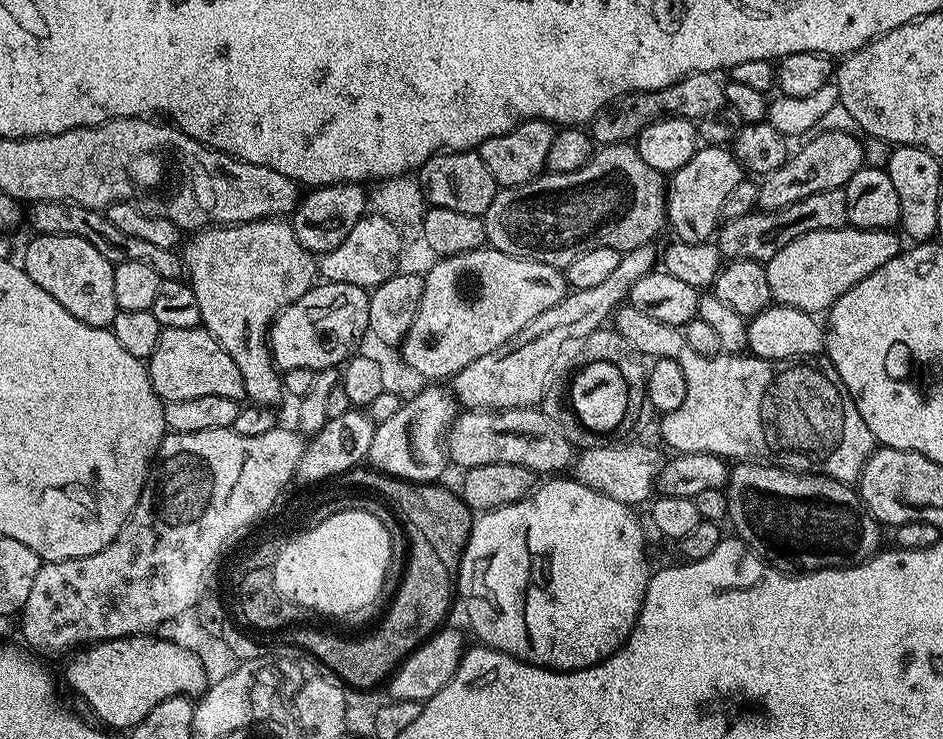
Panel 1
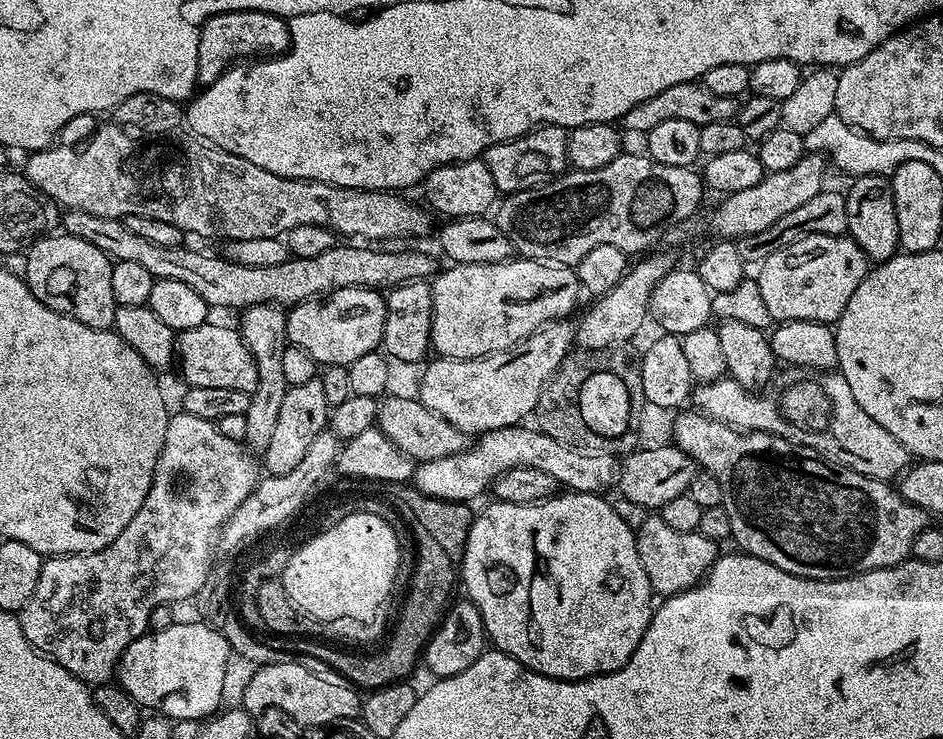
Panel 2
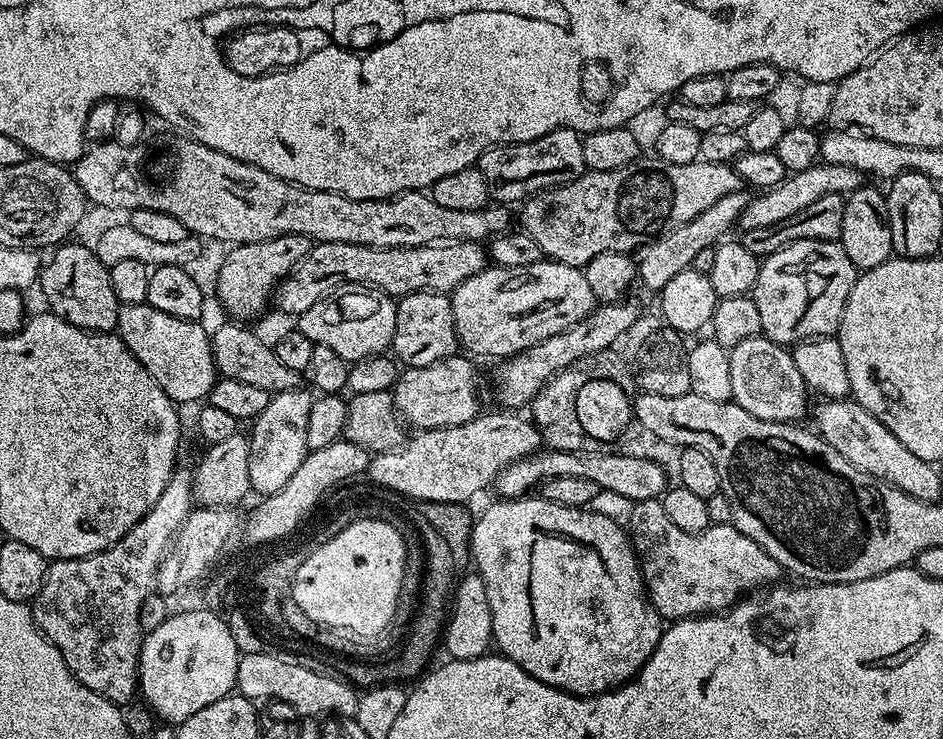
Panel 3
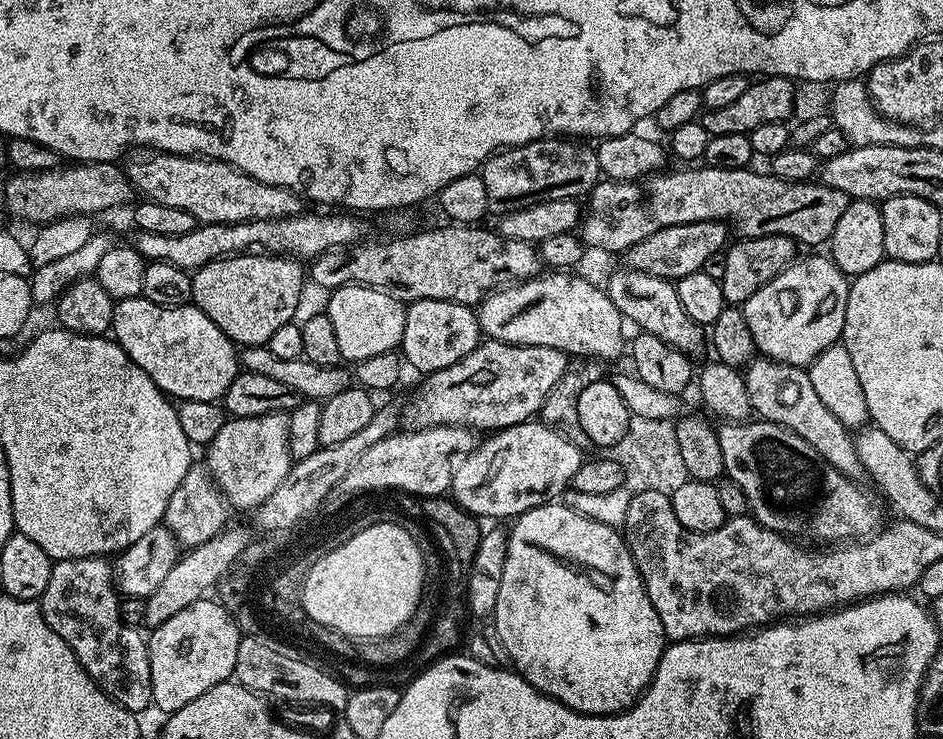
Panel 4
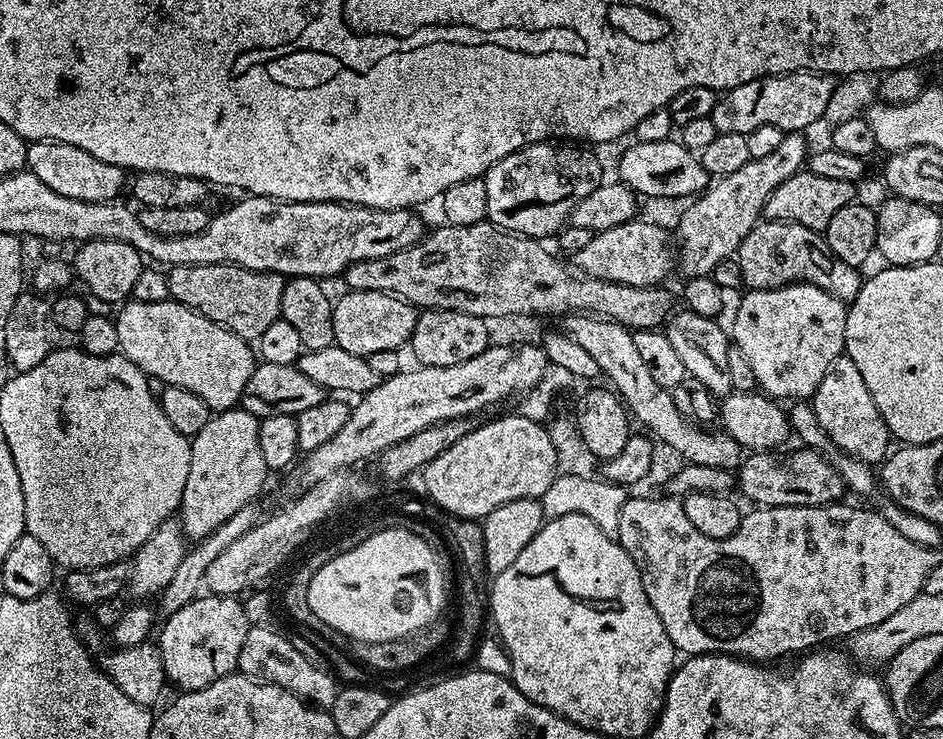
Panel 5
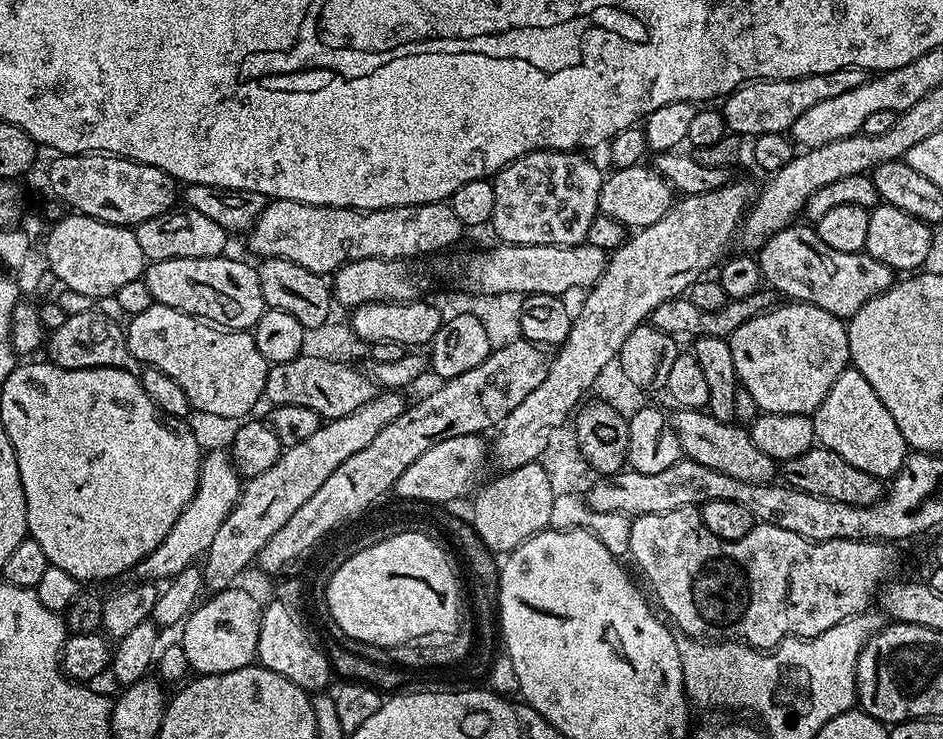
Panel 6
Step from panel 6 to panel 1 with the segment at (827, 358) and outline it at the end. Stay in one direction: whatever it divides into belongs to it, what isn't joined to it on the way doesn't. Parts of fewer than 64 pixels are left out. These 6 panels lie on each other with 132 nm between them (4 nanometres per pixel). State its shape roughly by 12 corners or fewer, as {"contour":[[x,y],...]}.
{"contour":[[818,230],[764,264],[773,301],[827,313],[902,251],[895,231]]}

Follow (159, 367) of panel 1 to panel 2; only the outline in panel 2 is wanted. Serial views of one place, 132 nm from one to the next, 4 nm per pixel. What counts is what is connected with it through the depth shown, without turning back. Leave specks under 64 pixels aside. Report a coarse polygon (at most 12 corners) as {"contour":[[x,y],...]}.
{"contour":[[235,327],[178,336],[185,385],[252,393],[256,363]]}

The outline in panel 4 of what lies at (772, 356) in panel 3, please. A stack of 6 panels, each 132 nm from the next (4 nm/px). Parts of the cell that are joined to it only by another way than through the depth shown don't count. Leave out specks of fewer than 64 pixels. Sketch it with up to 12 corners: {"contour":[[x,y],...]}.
{"contour":[[756,358],[742,375],[751,411],[865,479],[853,433],[804,368]]}

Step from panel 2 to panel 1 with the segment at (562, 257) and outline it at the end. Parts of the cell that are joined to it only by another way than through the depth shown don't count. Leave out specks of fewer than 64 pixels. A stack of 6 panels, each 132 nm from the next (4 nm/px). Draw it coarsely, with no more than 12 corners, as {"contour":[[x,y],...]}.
{"contour":[[631,143],[500,188],[491,247],[563,269],[666,224],[666,180]]}

